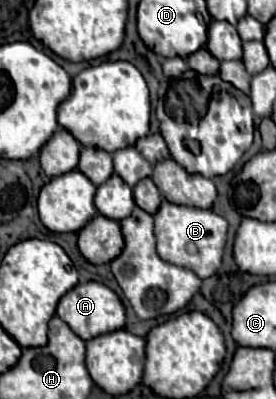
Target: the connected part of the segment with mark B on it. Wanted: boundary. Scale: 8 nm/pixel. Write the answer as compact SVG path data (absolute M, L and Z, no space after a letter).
M164 200L158 212L154 214L154 234L156 234L158 256L170 264L192 270L202 280L212 276L222 266L226 230L228 230L226 218L222 218L212 210L178 206Z

